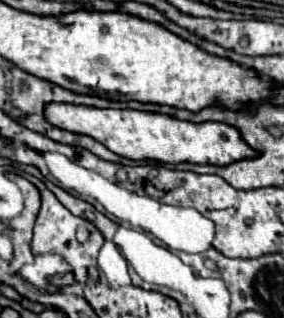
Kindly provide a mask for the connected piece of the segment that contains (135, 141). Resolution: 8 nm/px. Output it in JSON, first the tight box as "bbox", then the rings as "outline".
{"bbox":[45,102,257,166],"outline":[[[51,102],[45,106],[45,118],[51,126],[69,130],[73,134],[85,134],[107,146],[111,152],[129,160],[157,160],[163,164],[215,164],[227,166],[235,160],[255,158],[257,154],[241,140],[237,128],[221,122],[183,122],[165,114],[151,114],[139,110],[101,110],[89,106],[73,106],[65,102]]]}

